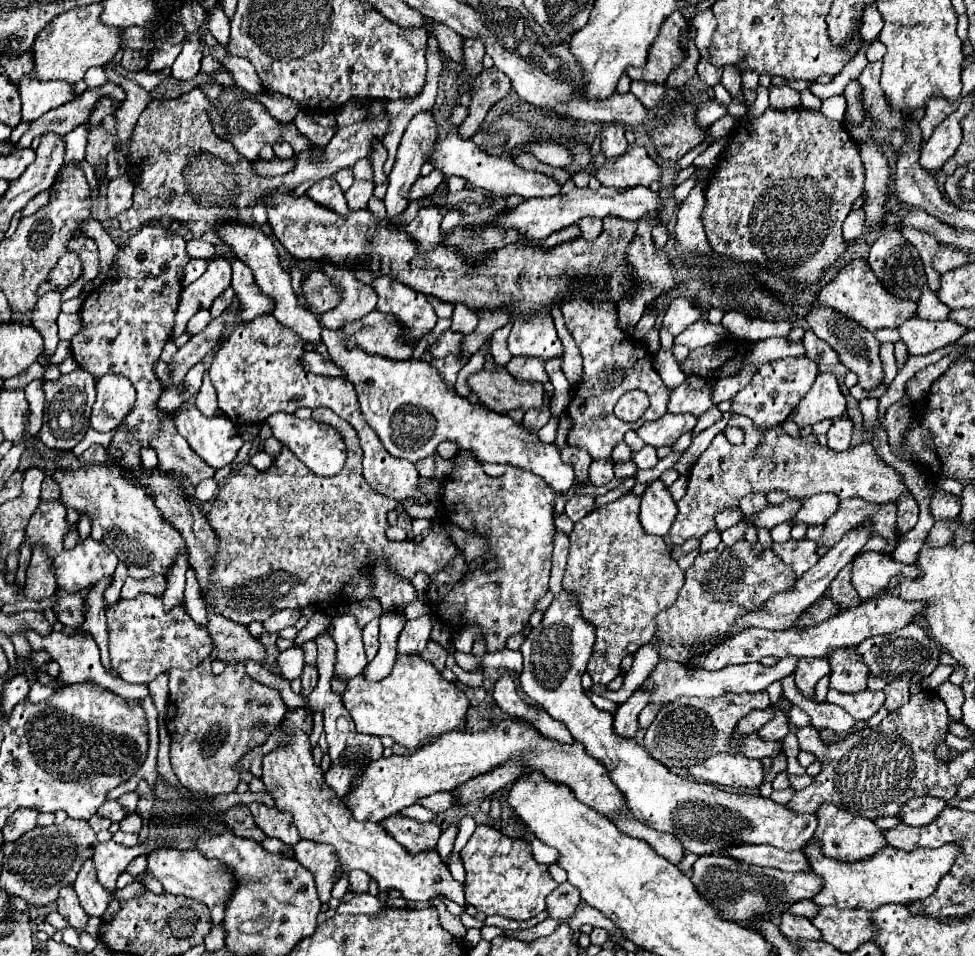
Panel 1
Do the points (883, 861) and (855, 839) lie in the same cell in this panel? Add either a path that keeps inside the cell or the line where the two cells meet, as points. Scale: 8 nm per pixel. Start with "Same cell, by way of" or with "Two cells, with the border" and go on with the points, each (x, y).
Two cells, with the border (812, 840), (817, 841), (821, 845), (821, 851), (827, 857), (849, 863), (867, 860), (889, 845)

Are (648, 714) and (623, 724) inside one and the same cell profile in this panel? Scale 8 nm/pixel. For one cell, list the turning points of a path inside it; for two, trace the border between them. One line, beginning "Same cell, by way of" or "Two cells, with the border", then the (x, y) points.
Two cells, with the border (639, 728), (638, 716), (640, 715), (640, 712), (649, 703)

